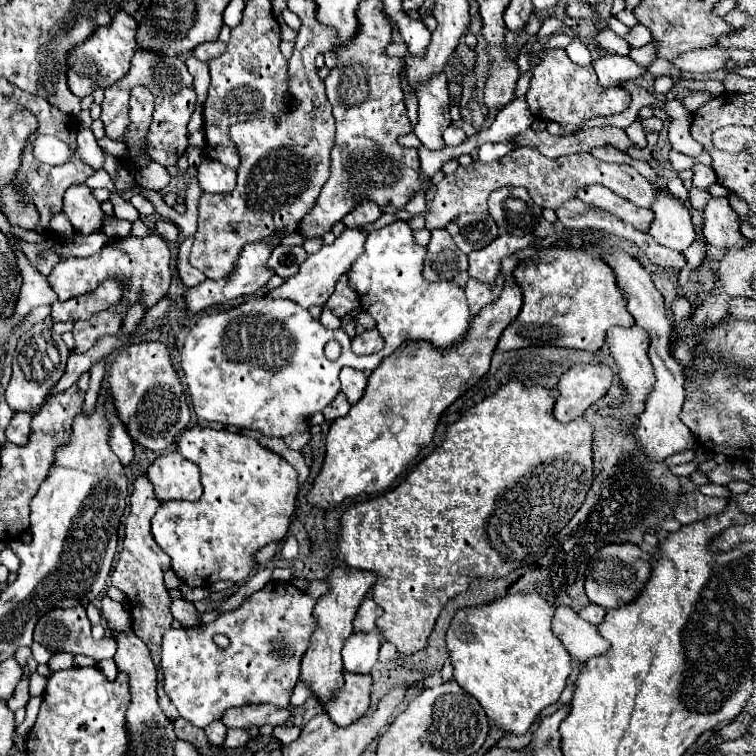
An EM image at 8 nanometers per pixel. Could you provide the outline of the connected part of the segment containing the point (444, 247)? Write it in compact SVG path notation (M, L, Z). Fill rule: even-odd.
M442 228L434 230L428 242L428 254L424 260L424 278L428 282L452 280L458 272L468 268L468 258L458 250L452 236Z

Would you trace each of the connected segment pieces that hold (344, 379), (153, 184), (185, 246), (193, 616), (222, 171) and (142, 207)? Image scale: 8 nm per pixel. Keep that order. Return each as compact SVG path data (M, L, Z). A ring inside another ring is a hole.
M342 368L340 382L342 382L342 394L348 398L350 404L356 404L366 390L368 374L354 368Z
M152 162L146 170L140 170L136 172L138 174L138 184L144 186L144 188L154 188L154 190L162 190L166 188L166 184L170 182L170 176L166 172L166 168L162 168L160 164Z
M193 237L186 238L182 242L182 246L179 247L178 253L178 272L180 272L180 279L184 282L186 288L198 286L198 284L202 284L206 280L206 276L202 272L198 272L194 266L190 266L190 262L188 262L193 241Z
M174 600L172 602L172 614L174 618L184 626L184 628L194 628L202 626L202 618L198 616L198 610L194 608L192 602L188 600Z
M202 160L198 166L198 184L202 192L226 194L236 188L236 170L214 160Z
M132 194L132 196L130 196L130 202L132 202L132 206L134 206L140 214L152 214L152 212L155 212L153 204L146 198L138 196L138 194Z

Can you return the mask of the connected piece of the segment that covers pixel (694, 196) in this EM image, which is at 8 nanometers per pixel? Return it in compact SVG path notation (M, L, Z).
M692 186L688 194L690 194L690 202L692 202L692 206L694 206L696 210L704 210L706 204L708 204L708 200L712 200L712 194L710 194L710 192L700 190L700 188L696 188L696 186Z

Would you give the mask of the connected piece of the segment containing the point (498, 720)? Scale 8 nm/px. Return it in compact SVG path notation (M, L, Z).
M518 592L498 598L494 604L458 610L446 632L446 648L448 658L454 666L454 680L482 704L494 724L500 724L506 732L512 732L516 736L526 734L534 718L544 708L558 702L566 680L574 668L564 644L552 634L552 614L554 608L546 604L542 596L536 596L534 592Z

